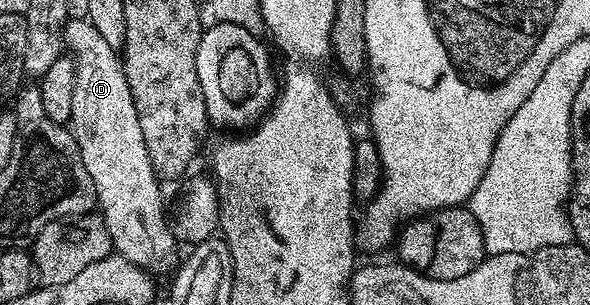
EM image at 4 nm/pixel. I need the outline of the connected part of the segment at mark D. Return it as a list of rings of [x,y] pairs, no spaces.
[[[68,18],[67,23],[63,26],[63,45],[69,52],[72,59],[75,60],[75,84],[73,85],[73,113],[69,130],[75,136],[77,145],[81,149],[81,161],[85,161],[85,169],[89,172],[89,177],[95,186],[95,198],[97,200],[98,214],[103,216],[103,224],[111,238],[111,246],[118,254],[123,255],[130,263],[137,265],[141,269],[150,271],[152,276],[160,277],[159,275],[170,276],[172,272],[178,268],[181,262],[181,255],[175,252],[177,242],[174,234],[171,231],[169,222],[169,211],[163,208],[163,191],[159,188],[160,180],[155,173],[155,167],[151,163],[151,158],[147,156],[147,146],[145,145],[145,133],[141,133],[141,121],[137,113],[137,105],[133,101],[133,93],[129,89],[129,81],[123,72],[122,58],[117,54],[116,48],[113,48],[105,41],[105,37],[101,37],[101,33],[97,33],[97,29],[93,29],[93,25],[88,23],[86,19]]]

